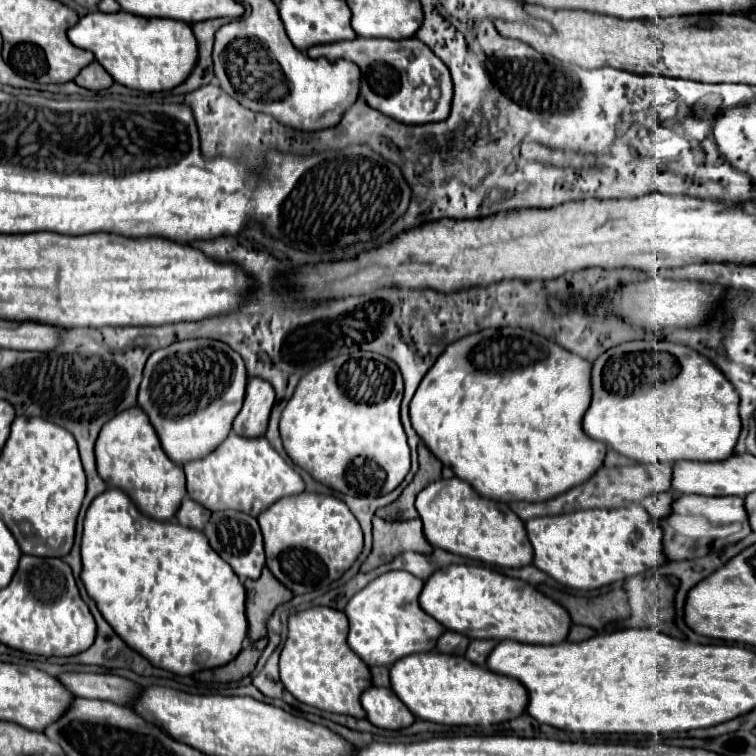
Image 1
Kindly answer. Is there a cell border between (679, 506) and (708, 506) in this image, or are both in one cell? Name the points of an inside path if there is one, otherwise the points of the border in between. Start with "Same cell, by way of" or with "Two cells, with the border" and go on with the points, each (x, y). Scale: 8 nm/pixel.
Same cell, by way of (693, 503)

